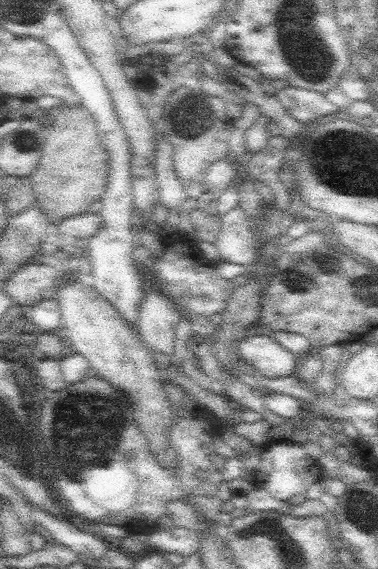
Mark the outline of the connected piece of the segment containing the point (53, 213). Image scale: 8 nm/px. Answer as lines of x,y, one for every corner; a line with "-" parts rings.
82,105
79,106
61,106
61,111
55,116
53,126
47,131
45,143
42,145
41,162
30,177
35,193
35,202
41,205
41,211
47,215
51,230
57,223
71,217
89,212
93,203
100,201
105,195
109,180
109,155
105,147
101,145
101,138
97,134
97,125
94,116

